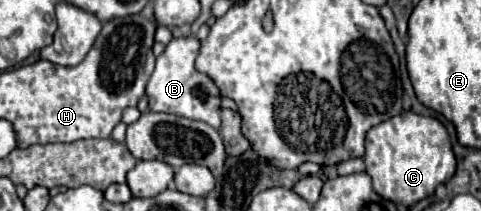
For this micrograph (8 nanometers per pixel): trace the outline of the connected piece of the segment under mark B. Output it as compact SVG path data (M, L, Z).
M196 36L172 38L166 50L156 58L156 68L146 84L146 96L152 112L168 112L184 116L190 120L202 120L208 126L220 130L220 90L212 78L194 68L194 60L200 50L200 40Z

